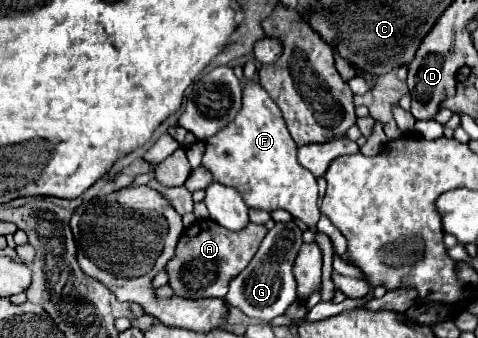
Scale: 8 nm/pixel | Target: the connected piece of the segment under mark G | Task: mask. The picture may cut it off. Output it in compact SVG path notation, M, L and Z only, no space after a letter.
M276 222L272 230L264 236L258 252L250 260L250 264L232 278L226 294L226 302L238 310L242 310L250 318L258 318L262 322L270 322L276 316L282 316L286 308L298 298L296 294L296 278L292 278L292 266L296 254L302 246L302 230L294 222Z

